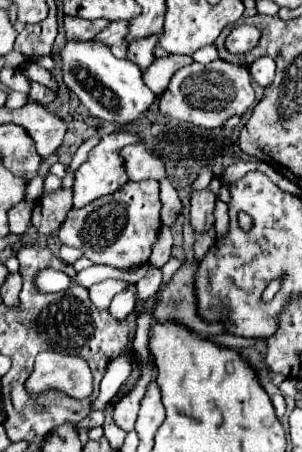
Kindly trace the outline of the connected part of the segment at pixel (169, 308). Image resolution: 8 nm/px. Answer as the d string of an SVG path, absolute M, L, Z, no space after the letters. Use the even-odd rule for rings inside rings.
M197 262L183 264L179 272L175 272L173 280L163 292L163 298L155 306L155 316L159 322L173 322L189 328L193 334L207 338L211 334L223 334L225 330L219 324L207 324L197 316L197 304L193 294L191 278L195 274Z

